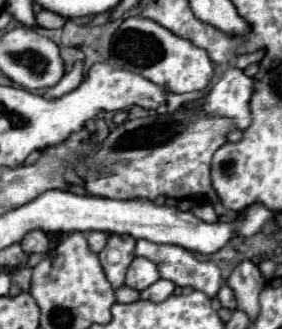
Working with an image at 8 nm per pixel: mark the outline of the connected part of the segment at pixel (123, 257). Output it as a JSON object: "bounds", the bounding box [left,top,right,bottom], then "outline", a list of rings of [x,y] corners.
{"bounds":[99,234,135,288],"outline":[[[111,234],[107,246],[99,252],[101,266],[113,288],[119,288],[125,282],[125,272],[135,258],[135,242],[133,236]]]}

